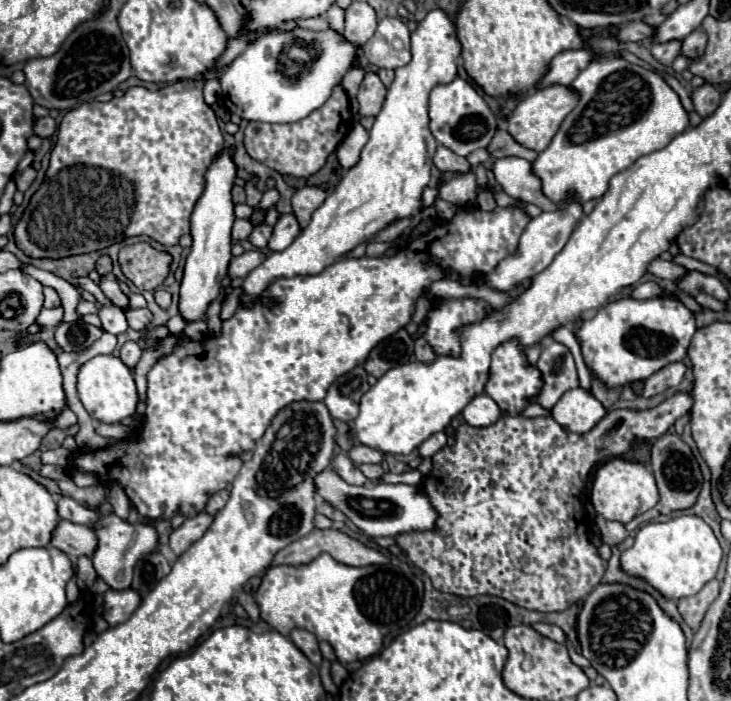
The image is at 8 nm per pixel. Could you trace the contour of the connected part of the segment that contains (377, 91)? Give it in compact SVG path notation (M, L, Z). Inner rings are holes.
M366 74L364 82L360 84L358 92L358 114L360 116L376 116L380 112L380 106L384 106L386 98L386 86L380 82L378 74Z

